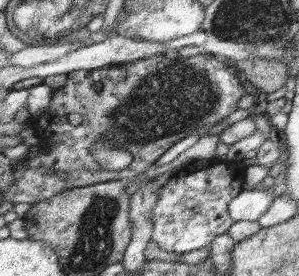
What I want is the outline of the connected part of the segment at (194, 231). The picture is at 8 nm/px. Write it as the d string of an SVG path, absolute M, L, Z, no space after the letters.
M239 161L215 163L196 171L181 169L157 193L159 200L151 210L151 244L163 251L186 254L208 246L233 226L227 208L243 190L245 165Z

